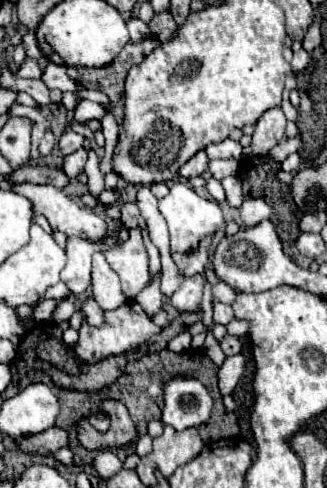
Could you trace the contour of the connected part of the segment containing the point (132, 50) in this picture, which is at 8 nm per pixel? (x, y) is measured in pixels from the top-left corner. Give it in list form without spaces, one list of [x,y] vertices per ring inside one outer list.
[[[147,37],[145,41],[141,41],[139,45],[125,45],[123,51],[115,57],[113,63],[99,67],[99,69],[89,69],[89,67],[67,67],[67,75],[87,87],[87,89],[97,89],[103,91],[113,103],[117,103],[123,95],[123,83],[125,77],[129,73],[129,69],[143,61],[153,49],[157,47],[157,39],[155,37]]]

